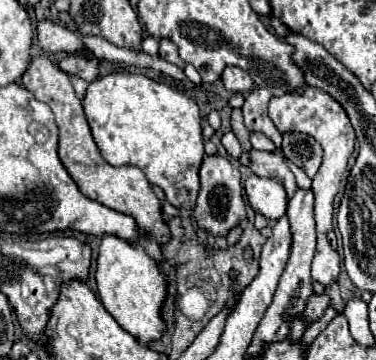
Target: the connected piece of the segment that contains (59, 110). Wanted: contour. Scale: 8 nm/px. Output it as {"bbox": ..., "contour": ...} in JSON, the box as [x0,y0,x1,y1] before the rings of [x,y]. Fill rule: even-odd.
{"bbox":[20,56,170,242],"contour":[[[34,56],[30,60],[28,70],[20,78],[20,82],[40,102],[44,102],[52,108],[54,118],[56,118],[56,126],[60,130],[58,156],[60,156],[64,168],[68,170],[68,174],[78,184],[80,192],[84,196],[88,196],[90,200],[96,200],[96,202],[100,202],[100,204],[104,204],[112,210],[132,214],[136,218],[138,228],[144,234],[150,234],[156,242],[166,242],[170,238],[170,232],[168,232],[166,222],[162,220],[160,202],[154,196],[154,192],[150,188],[150,182],[146,180],[144,172],[138,166],[112,166],[100,156],[100,152],[96,148],[96,142],[90,134],[88,122],[84,118],[82,104],[78,100],[78,96],[74,94],[74,88],[70,84],[68,74],[64,70],[60,70],[48,56]]]}

